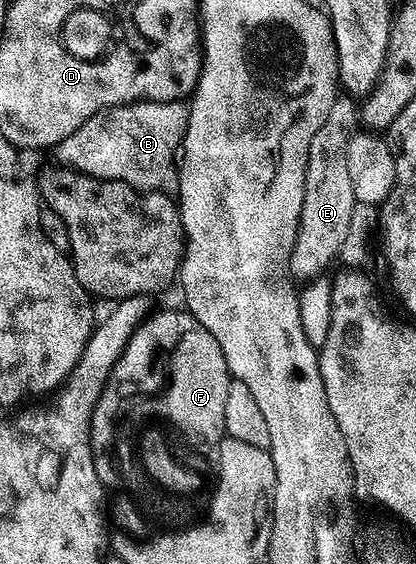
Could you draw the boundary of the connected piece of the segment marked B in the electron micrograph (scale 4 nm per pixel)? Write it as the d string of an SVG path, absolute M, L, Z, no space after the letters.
M183 102L121 103L118 107L94 113L94 117L78 125L70 137L57 143L55 162L101 181L113 179L125 183L141 193L176 193L180 190L178 152L187 128L188 107Z

